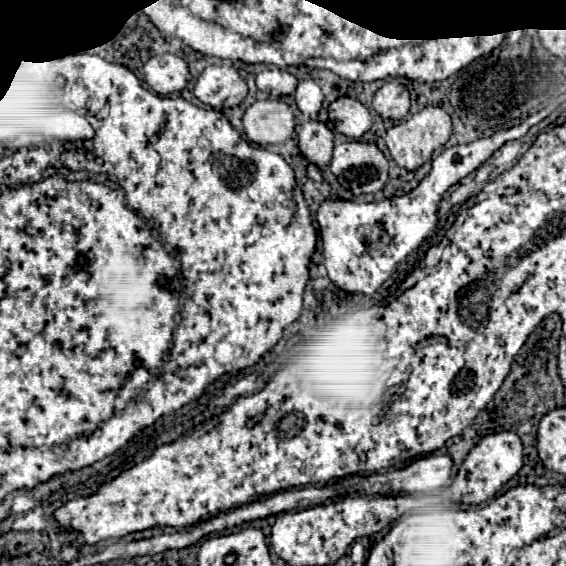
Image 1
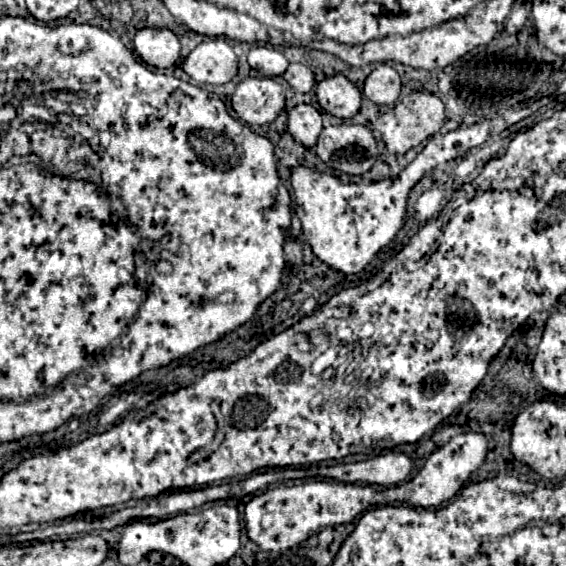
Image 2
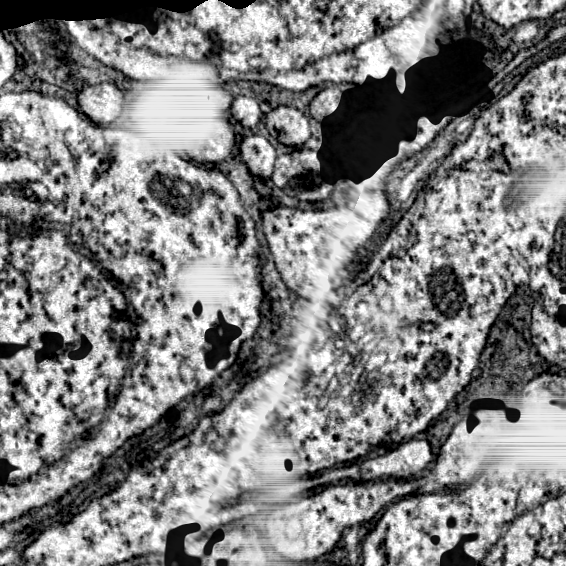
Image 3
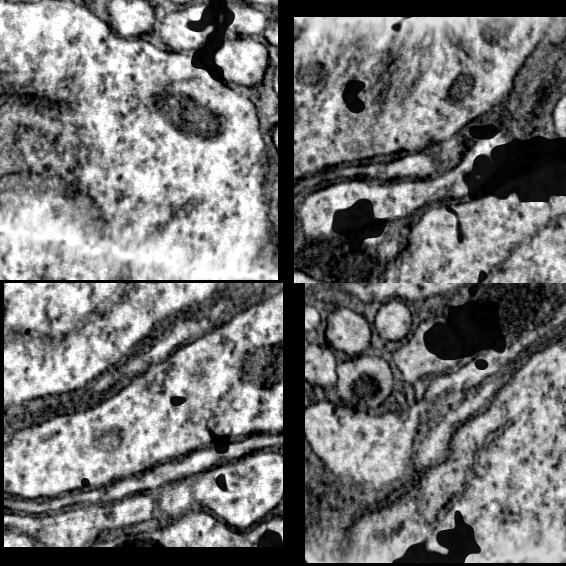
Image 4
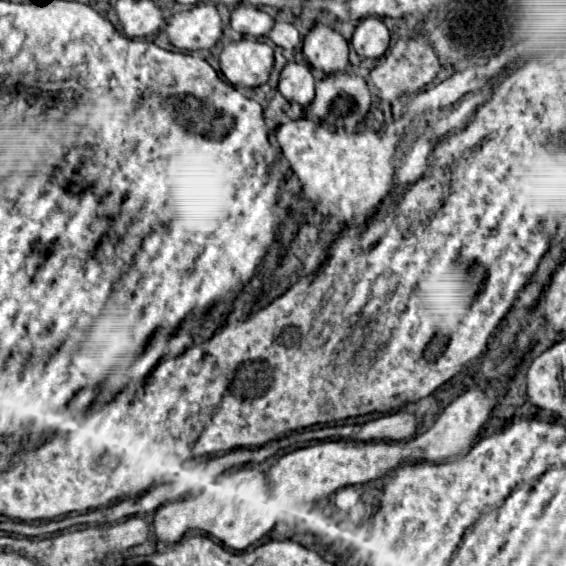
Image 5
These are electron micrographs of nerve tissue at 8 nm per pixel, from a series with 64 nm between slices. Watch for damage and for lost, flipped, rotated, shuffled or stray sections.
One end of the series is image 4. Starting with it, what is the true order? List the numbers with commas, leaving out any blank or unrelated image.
4, 5, 2, 3, 1

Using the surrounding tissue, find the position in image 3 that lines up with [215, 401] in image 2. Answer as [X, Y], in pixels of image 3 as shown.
[214, 443]

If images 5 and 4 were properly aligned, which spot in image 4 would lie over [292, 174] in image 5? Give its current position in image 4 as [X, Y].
[314, 458]

